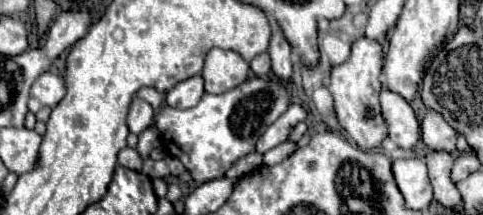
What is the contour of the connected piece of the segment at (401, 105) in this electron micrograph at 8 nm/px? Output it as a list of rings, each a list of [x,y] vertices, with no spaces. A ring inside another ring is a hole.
[[[384,89],[380,93],[382,117],[388,125],[388,139],[392,139],[402,149],[412,149],[420,137],[420,125],[414,117],[414,111],[400,95],[392,95],[392,91]]]

